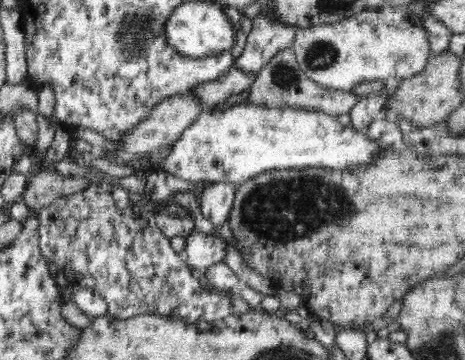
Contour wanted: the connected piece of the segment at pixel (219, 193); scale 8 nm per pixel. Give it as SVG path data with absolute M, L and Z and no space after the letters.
M228 183L208 184L201 196L200 212L215 227L227 227L237 186Z

